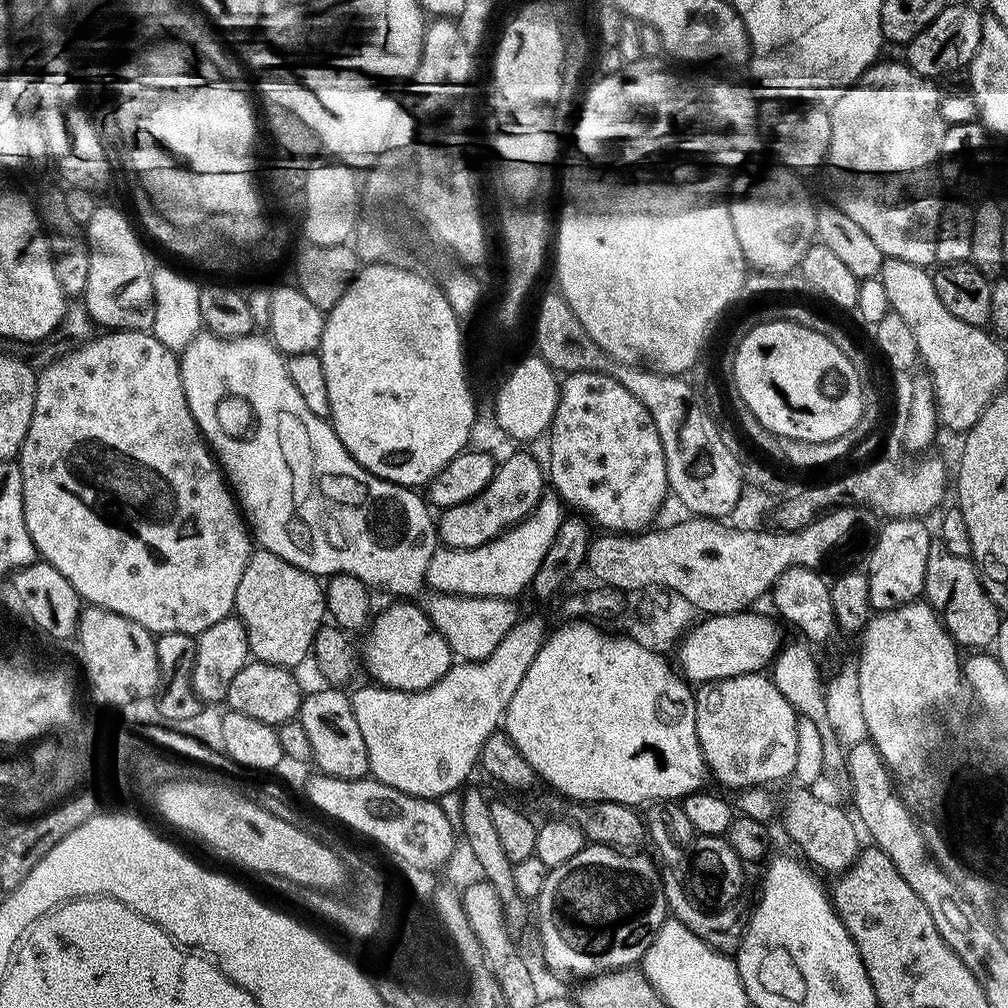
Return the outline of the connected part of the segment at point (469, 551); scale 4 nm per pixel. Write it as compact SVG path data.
M545 494L535 510L519 524L477 548L441 547L433 552L426 573L429 589L453 592L455 596L502 596L516 598L531 583L550 549L562 521L562 504L555 495Z

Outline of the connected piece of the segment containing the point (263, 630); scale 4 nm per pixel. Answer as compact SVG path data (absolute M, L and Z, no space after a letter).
M256 550L249 556L246 570L242 570L242 579L238 581L234 612L246 626L248 651L257 661L296 670L304 659L309 659L316 631L325 623L324 588L317 577L286 562L286 558L278 558L278 554Z

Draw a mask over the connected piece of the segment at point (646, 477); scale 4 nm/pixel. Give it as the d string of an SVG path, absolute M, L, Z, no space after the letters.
M602 372L565 375L559 389L560 400L546 436L546 476L556 487L555 495L609 533L645 531L669 491L666 458L650 414L626 386Z

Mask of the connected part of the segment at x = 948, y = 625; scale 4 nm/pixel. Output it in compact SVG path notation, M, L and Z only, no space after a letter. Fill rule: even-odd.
M933 542L930 554L926 554L926 578L922 596L944 621L944 628L961 649L984 650L995 645L1002 612L988 596L980 573L969 557L950 554L944 544Z

